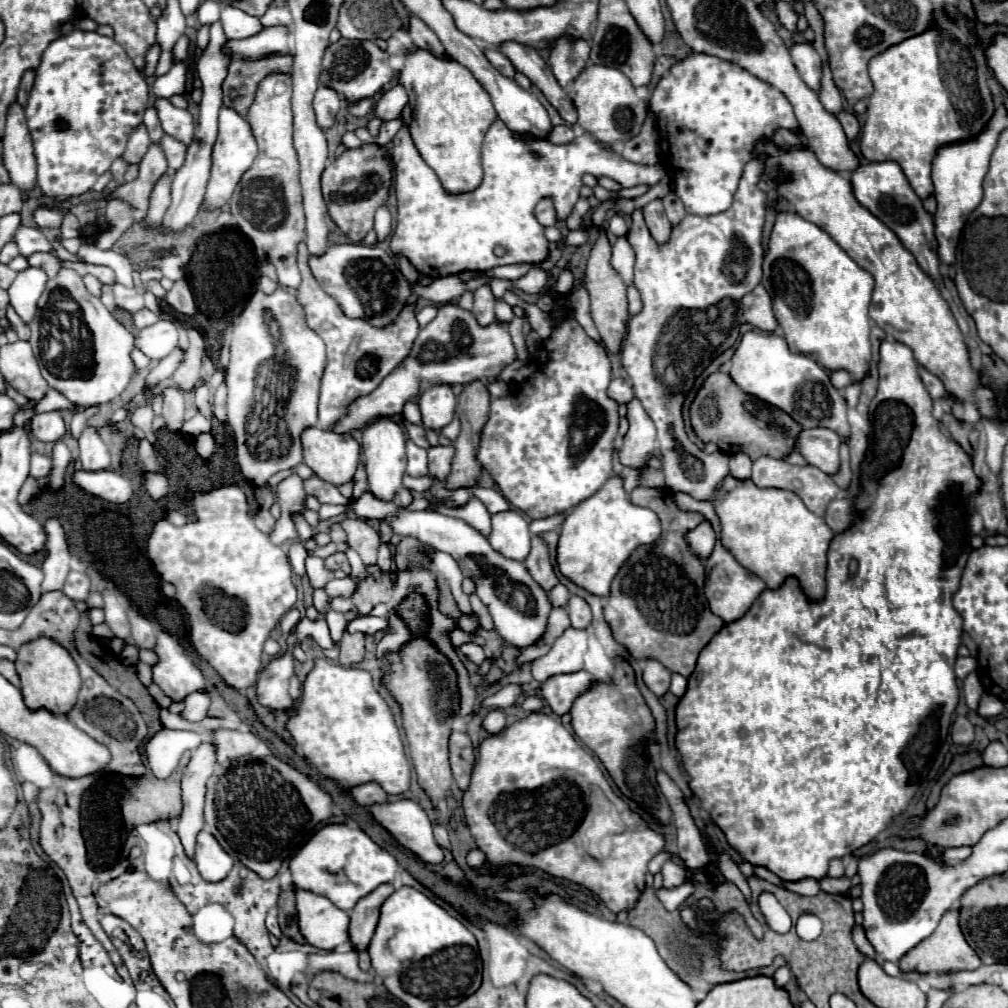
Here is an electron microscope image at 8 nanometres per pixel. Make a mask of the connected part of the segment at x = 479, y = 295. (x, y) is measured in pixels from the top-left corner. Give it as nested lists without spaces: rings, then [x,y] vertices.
[[[487,285],[479,287],[479,289],[475,291],[473,315],[475,315],[475,319],[479,321],[481,327],[487,327],[487,325],[491,325],[491,323],[495,321],[493,309],[495,309],[495,299],[493,299],[493,295],[491,295],[491,289],[489,289]]]

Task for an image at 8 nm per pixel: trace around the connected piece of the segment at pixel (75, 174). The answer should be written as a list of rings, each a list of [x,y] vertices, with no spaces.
[[[75,29],[55,39],[43,53],[41,65],[35,73],[35,85],[25,107],[27,127],[37,159],[37,185],[41,191],[53,201],[65,201],[87,193],[95,181],[109,171],[113,159],[123,155],[131,131],[141,125],[149,99],[147,93],[149,89],[143,75],[135,69],[125,49],[111,37]]]

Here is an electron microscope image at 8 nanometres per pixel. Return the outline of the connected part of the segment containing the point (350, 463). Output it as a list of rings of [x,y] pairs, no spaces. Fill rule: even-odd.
[[[309,427],[301,435],[303,441],[303,453],[305,453],[305,465],[313,469],[313,473],[337,487],[349,483],[353,479],[353,473],[357,469],[359,461],[359,443],[351,435],[337,435],[333,431],[321,431],[317,427]]]

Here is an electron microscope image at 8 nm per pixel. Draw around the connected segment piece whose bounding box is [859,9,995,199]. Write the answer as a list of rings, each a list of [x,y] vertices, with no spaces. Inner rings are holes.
[[[943,9],[935,11],[935,25],[923,35],[905,39],[899,45],[889,47],[885,53],[869,61],[869,75],[875,91],[867,99],[867,119],[861,131],[861,153],[867,161],[897,161],[909,179],[909,185],[921,199],[933,193],[931,161],[937,149],[977,137],[989,125],[995,113],[995,101],[987,87],[989,67],[983,51],[973,43],[965,27],[953,23]]]

